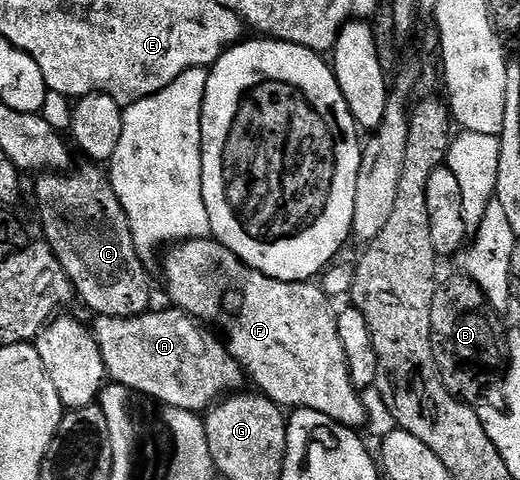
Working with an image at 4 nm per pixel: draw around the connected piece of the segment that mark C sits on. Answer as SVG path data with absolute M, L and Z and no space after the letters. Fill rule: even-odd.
M86 165L79 171L69 173L42 173L37 176L38 184L34 195L38 198L38 211L42 214L42 231L44 242L56 253L64 273L74 286L75 296L94 311L95 316L103 315L112 318L132 318L151 310L150 275L142 264L143 252L139 251L132 237L132 229L124 209L117 200L116 193L110 184L110 176L101 166Z

